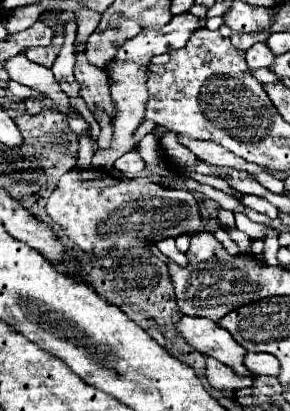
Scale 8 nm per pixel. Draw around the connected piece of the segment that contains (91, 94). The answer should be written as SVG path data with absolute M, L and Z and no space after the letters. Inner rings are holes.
M81 55L75 63L75 81L79 83L81 91L79 95L85 99L89 111L95 115L95 109L105 111L111 119L117 115L117 109L113 109L113 101L109 95L109 85L107 85L107 73L105 69L93 67L87 63L85 55Z

